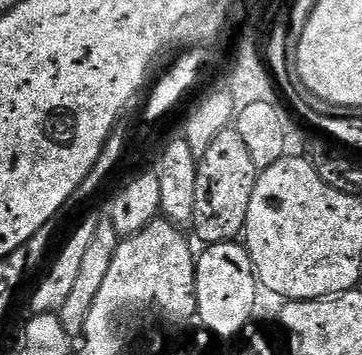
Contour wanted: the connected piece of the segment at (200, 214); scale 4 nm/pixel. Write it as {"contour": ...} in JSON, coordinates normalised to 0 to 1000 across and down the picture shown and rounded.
{"contour":[[[646,358],[616,363],[597,389],[577,406],[575,425],[561,445],[547,451],[544,515],[541,515],[541,577],[533,625],[533,645],[544,665],[561,676],[564,693],[649,679],[663,665],[682,625],[688,606],[688,561],[699,561],[699,527],[710,515],[715,487],[699,470],[699,445],[666,380],[655,380]]]}

